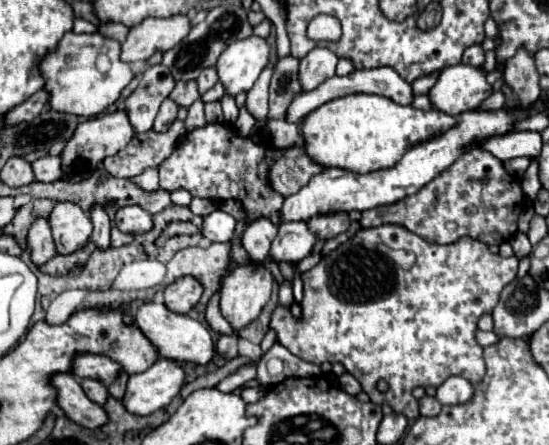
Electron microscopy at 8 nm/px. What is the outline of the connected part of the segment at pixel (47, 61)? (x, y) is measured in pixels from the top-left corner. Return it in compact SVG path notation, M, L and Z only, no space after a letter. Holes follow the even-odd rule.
M68 31L58 49L50 55L46 55L40 61L40 73L46 79L44 89L50 91L48 105L54 111L64 111L64 113L74 113L74 115L84 115L84 117L94 117L102 113L106 107L110 107L122 93L122 89L132 81L134 73L130 69L130 63L120 59L120 43L116 39L104 37L100 33L74 33ZM98 55L108 55L110 59L110 69L102 73L96 67L96 57Z

